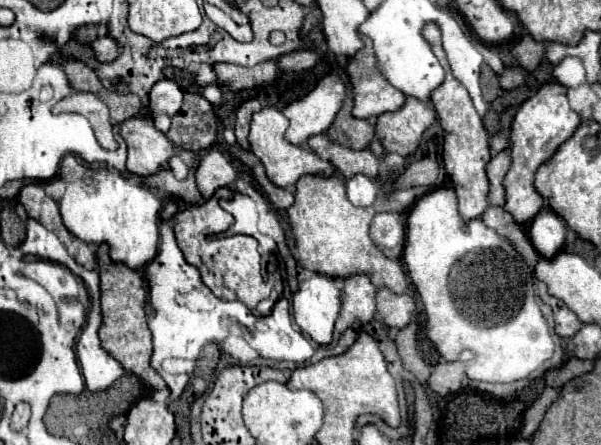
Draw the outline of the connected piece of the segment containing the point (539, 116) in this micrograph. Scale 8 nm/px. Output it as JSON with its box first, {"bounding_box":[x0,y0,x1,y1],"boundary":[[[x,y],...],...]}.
{"bounding_box":[503,83,581,225],"boundary":[[[557,83],[543,85],[515,113],[515,119],[511,123],[511,137],[509,137],[509,141],[511,141],[511,149],[509,149],[511,167],[503,179],[503,187],[505,187],[503,209],[513,215],[515,223],[525,225],[543,209],[543,197],[533,187],[535,171],[541,163],[545,163],[557,151],[557,147],[561,143],[565,143],[575,133],[579,123],[581,123],[581,117],[569,107],[567,89]]]}

